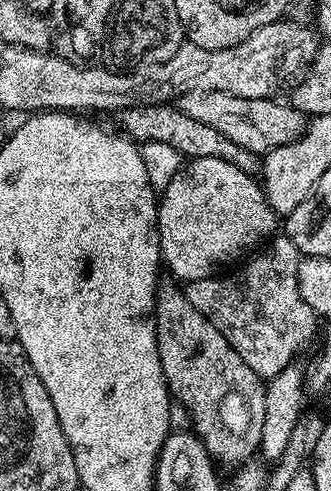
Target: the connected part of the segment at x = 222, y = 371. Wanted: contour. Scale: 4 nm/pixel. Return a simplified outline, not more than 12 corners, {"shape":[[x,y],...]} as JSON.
{"shape":[[161,281],[154,323],[173,401],[219,467],[259,449],[263,379]]}

